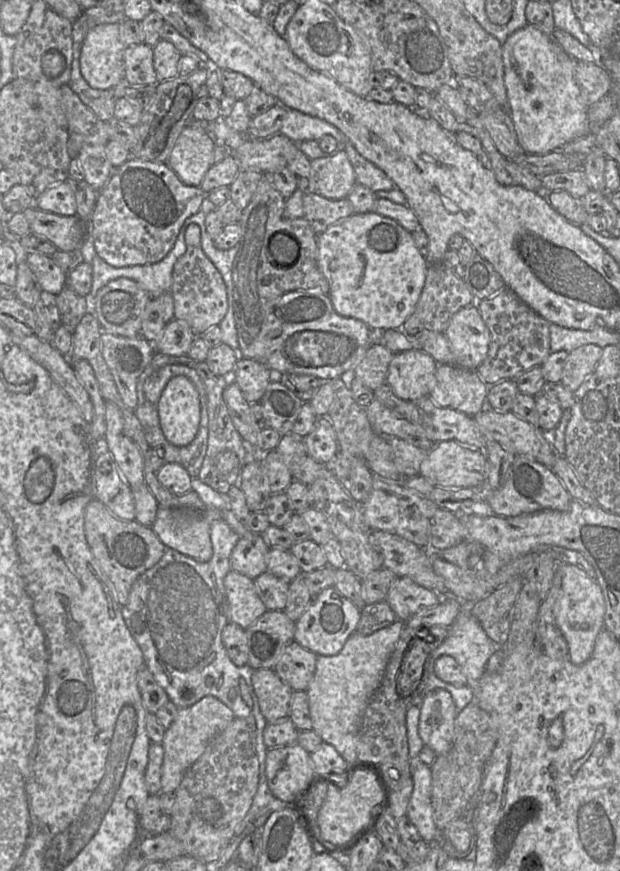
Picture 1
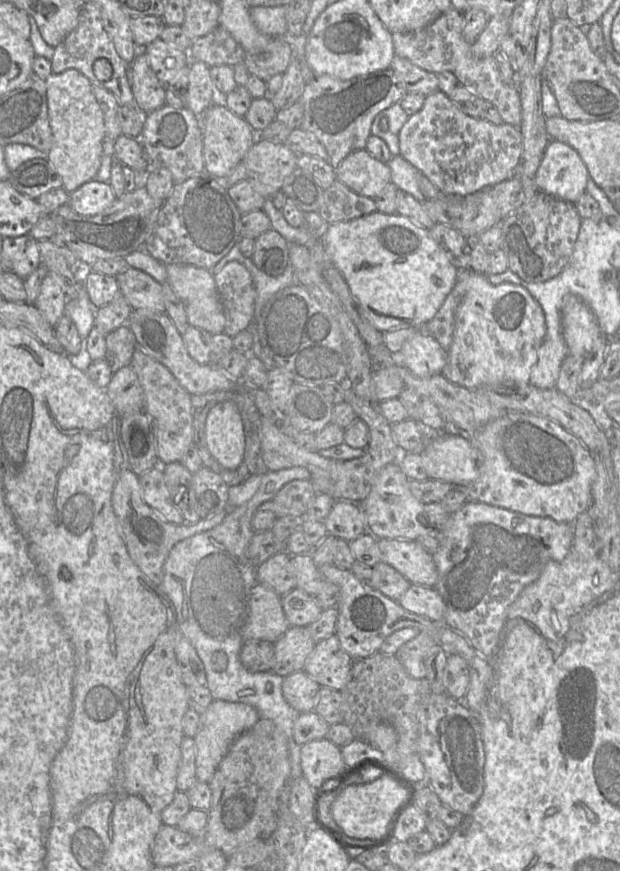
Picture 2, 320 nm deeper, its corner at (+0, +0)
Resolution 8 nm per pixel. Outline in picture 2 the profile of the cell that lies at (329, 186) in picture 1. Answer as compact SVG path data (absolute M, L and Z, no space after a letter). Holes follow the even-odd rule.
M365 149L351 152L335 169L335 174L336 180L355 193L373 199L391 183L391 171L387 164L371 156Z

